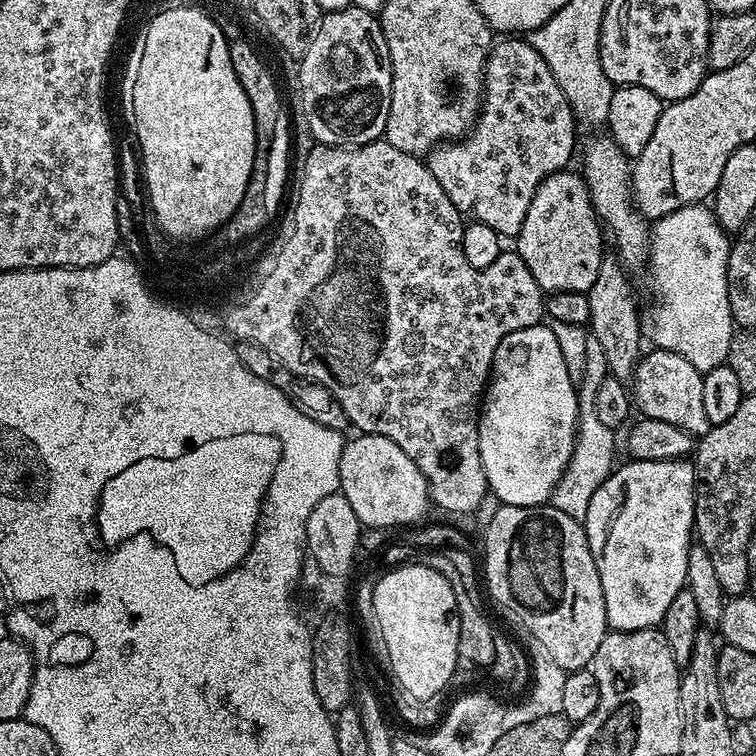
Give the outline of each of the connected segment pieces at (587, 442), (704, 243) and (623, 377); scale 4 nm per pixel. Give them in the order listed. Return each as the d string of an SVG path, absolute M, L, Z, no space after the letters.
M591 410L581 411L580 418L576 422L576 445L562 478L552 492L550 501L552 507L562 510L562 514L570 514L570 518L584 521L586 510L590 510L590 498L594 498L594 490L598 490L598 486L602 486L602 482L606 482L606 478L614 471L612 459L616 456L616 436L617 433L613 429L602 426L602 422L598 422L598 414L594 414Z
M689 204L655 221L651 225L651 249L646 268L652 271L652 309L646 316L646 336L653 345L684 356L694 370L702 374L714 370L725 363L730 350L730 338L734 331L734 321L728 297L728 250L729 233L716 221L716 213L711 207Z
M606 256L600 261L599 276L586 295L590 302L591 318L588 324L591 335L602 346L609 373L616 380L626 384L635 377L636 364L642 354L640 346L644 340L644 334L642 320L641 317L640 320L638 318L630 284L624 273L626 273L625 269L617 257Z

